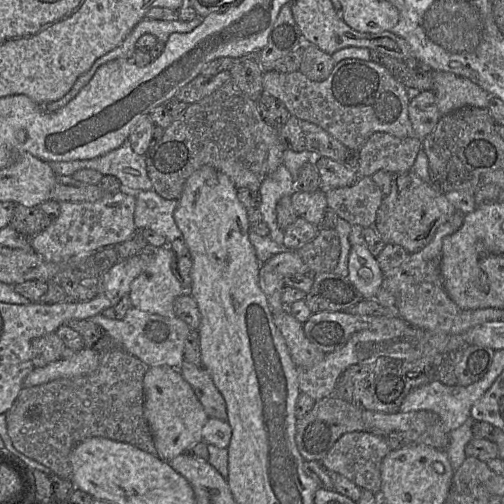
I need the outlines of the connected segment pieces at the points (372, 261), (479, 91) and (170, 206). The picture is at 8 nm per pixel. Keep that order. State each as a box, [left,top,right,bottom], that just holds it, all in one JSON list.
[[347,245,384,299],[431,71,490,115],[134,191,183,244]]

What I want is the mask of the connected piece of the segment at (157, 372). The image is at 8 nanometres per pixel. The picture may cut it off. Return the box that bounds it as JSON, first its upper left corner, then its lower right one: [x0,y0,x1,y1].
[143,366,209,461]

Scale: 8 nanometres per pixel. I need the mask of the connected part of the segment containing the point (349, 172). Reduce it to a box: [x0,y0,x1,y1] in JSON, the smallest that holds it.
[314,157,359,193]

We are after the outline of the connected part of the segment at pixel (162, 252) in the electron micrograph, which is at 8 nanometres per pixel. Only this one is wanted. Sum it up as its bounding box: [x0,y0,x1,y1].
[128,245,186,317]

